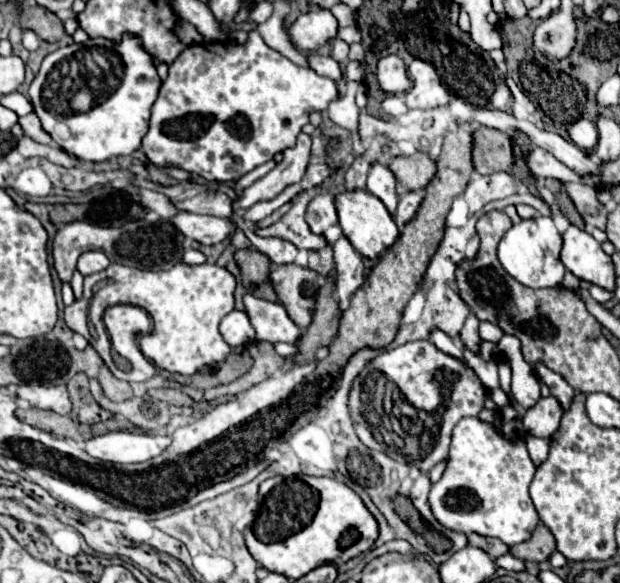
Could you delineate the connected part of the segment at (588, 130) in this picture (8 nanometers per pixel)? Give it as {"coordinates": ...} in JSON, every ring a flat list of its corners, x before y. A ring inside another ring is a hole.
{"coordinates":[[580,118,578,122,574,122,568,128,568,134,570,134,572,142,580,148,592,150,596,146,596,126,594,126,594,122,590,122,586,118]]}

